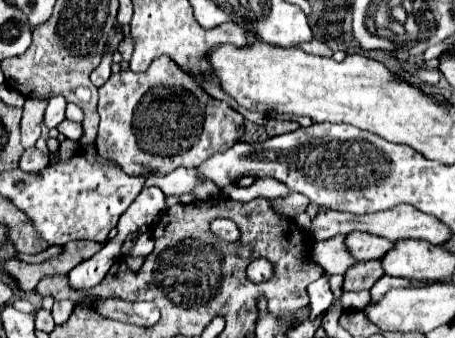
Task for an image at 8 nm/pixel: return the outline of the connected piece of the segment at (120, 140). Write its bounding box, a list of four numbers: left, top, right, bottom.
[96,55,244,177]

